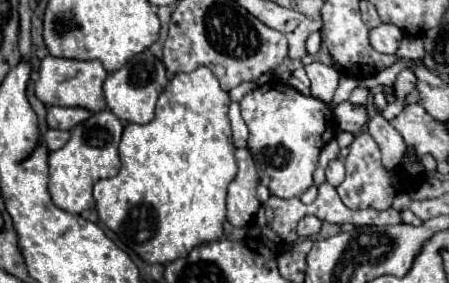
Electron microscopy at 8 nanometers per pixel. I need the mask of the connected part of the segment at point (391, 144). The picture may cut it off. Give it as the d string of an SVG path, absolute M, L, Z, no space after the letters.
M375 115L373 119L369 119L367 131L379 143L379 149L383 155L383 167L387 171L395 171L401 163L401 157L407 151L407 145L403 141L401 133L383 115Z

